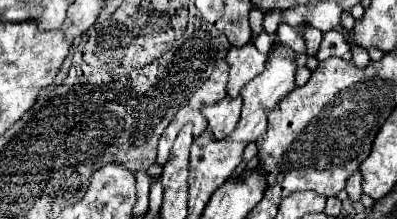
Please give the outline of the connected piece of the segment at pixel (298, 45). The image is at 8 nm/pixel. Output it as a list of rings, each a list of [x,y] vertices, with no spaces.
[[[285,22],[279,24],[279,30],[277,30],[277,36],[279,36],[279,42],[285,42],[285,46],[297,50],[297,54],[305,54],[307,52],[307,46],[305,46],[305,40],[297,34],[295,28],[287,26]]]

